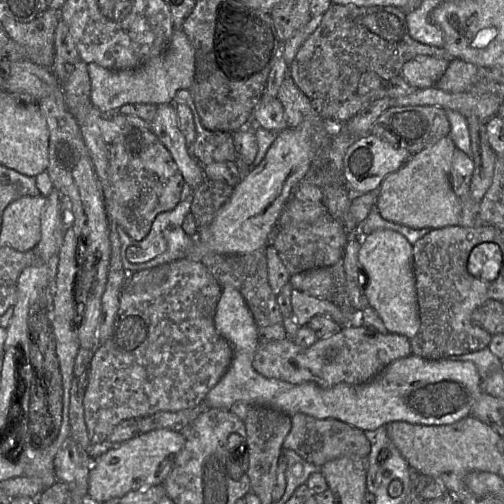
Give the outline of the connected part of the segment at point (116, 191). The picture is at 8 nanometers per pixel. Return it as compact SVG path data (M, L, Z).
M150 123L149 127L132 127L108 146L108 182L102 194L109 223L122 227L133 240L142 240L155 217L178 204L183 183L171 154L152 132Z

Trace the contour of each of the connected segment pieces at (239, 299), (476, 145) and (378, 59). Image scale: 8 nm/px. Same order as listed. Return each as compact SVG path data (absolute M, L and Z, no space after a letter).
M223 286L218 301L214 325L217 332L226 339L233 350L231 364L222 378L213 386L203 401L206 408L229 409L235 402L242 401L249 405L264 405L277 409L289 416L303 413L317 419L333 418L365 430L375 430L394 421L410 424L448 425L467 416L481 390L481 377L471 361L452 361L449 359L428 360L410 354L405 358L391 362L370 381L361 385L337 384L329 389L322 389L312 382L291 384L285 381L266 378L254 370L252 361L259 345L259 331L254 317L242 295L231 286Z
M470 116L466 120L474 162L470 192L474 200L480 201L492 183L497 155L489 144L486 123L481 122L476 116Z
M332 3L323 14L315 32L304 42L289 65L289 74L300 90L310 99L327 98L346 100L356 93L358 82L366 72L375 72L384 81L401 74L403 65L425 55L452 61L443 47L422 44L414 40L408 30L406 13L395 6L356 6Z

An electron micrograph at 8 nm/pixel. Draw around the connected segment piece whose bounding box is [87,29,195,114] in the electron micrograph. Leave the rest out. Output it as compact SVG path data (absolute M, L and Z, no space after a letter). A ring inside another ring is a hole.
M183 29L174 30L167 49L143 64L125 70L110 70L96 63L87 64L90 101L101 113L118 111L125 104L173 104L179 90L189 90L195 76L194 48Z

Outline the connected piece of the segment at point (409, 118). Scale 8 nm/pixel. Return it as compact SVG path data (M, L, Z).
M435 105L392 106L374 122L370 132L389 142L416 154L435 144L441 138L450 136L450 122L446 110Z

